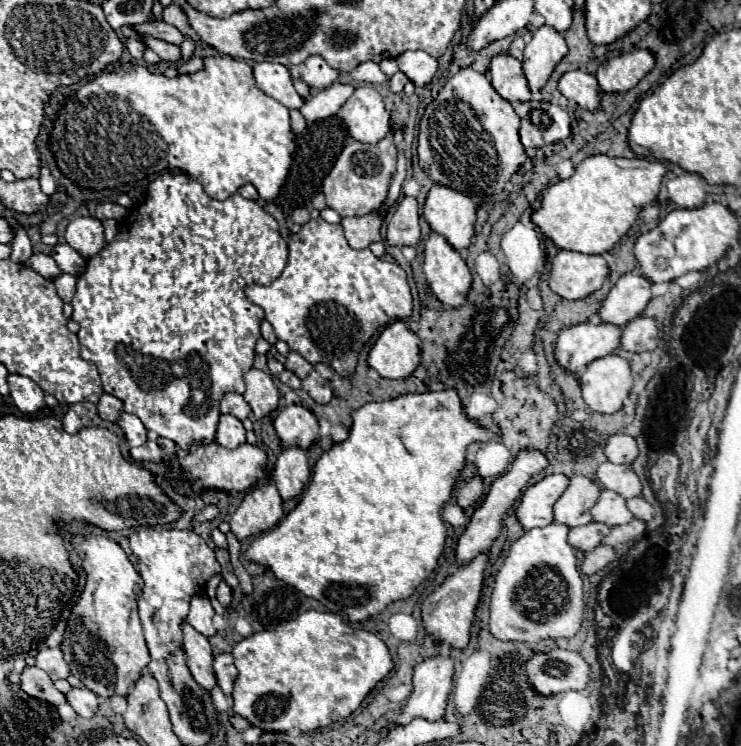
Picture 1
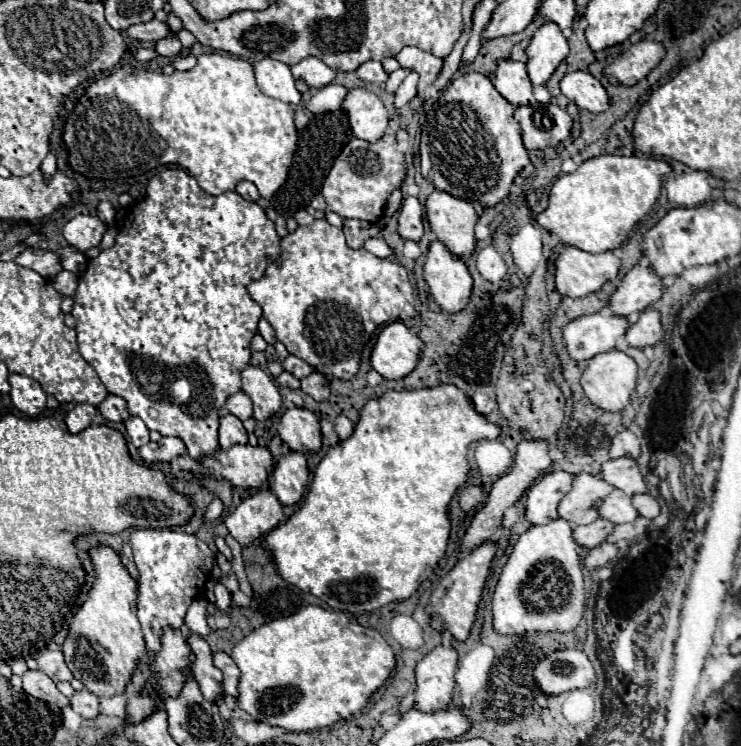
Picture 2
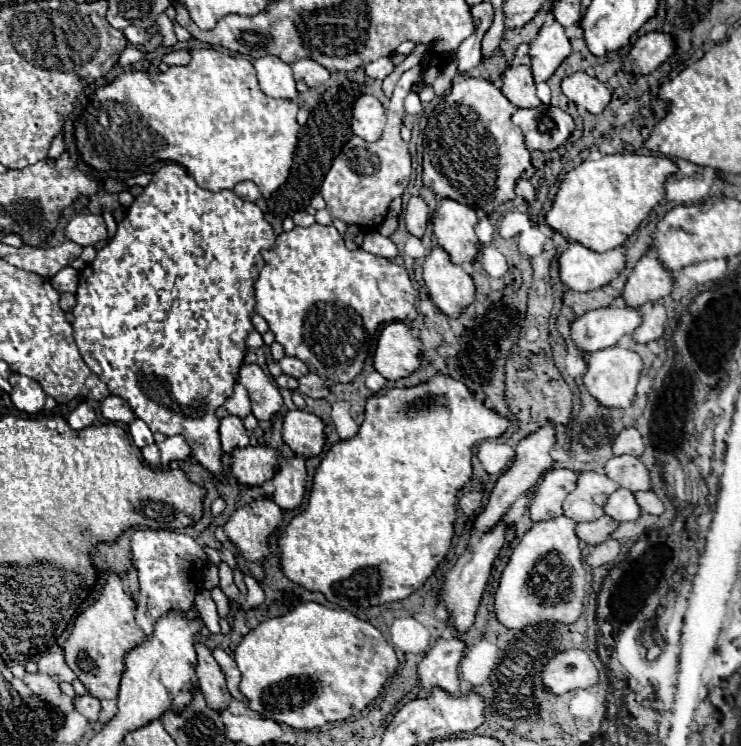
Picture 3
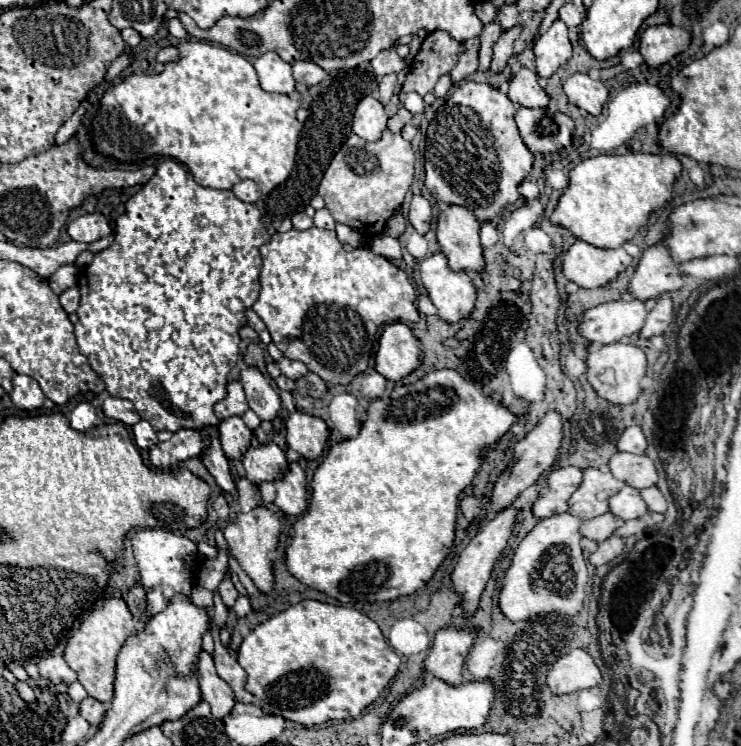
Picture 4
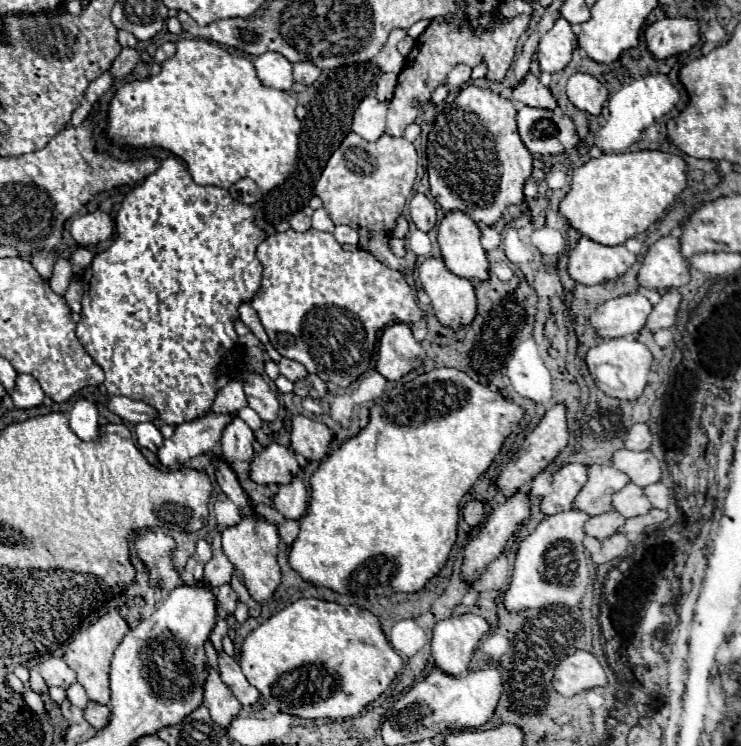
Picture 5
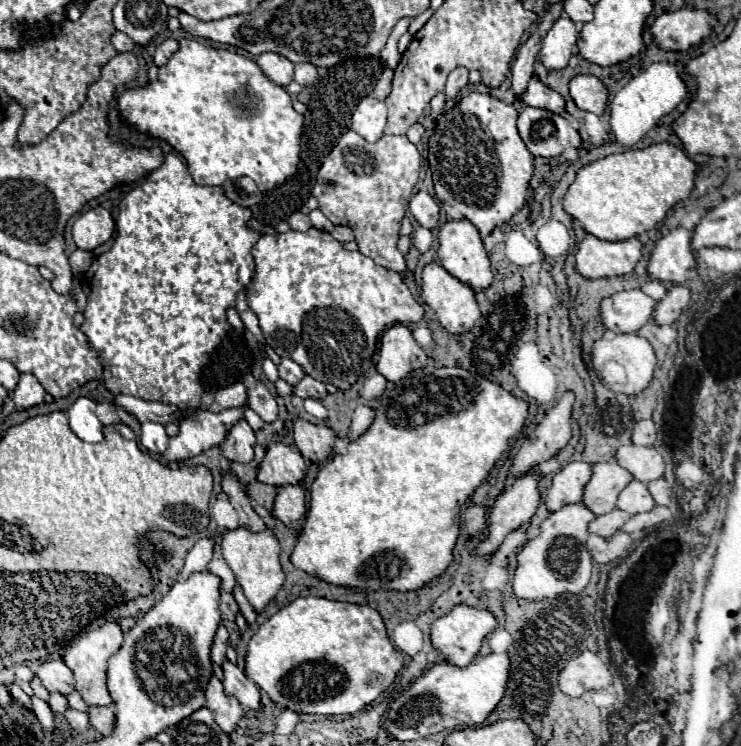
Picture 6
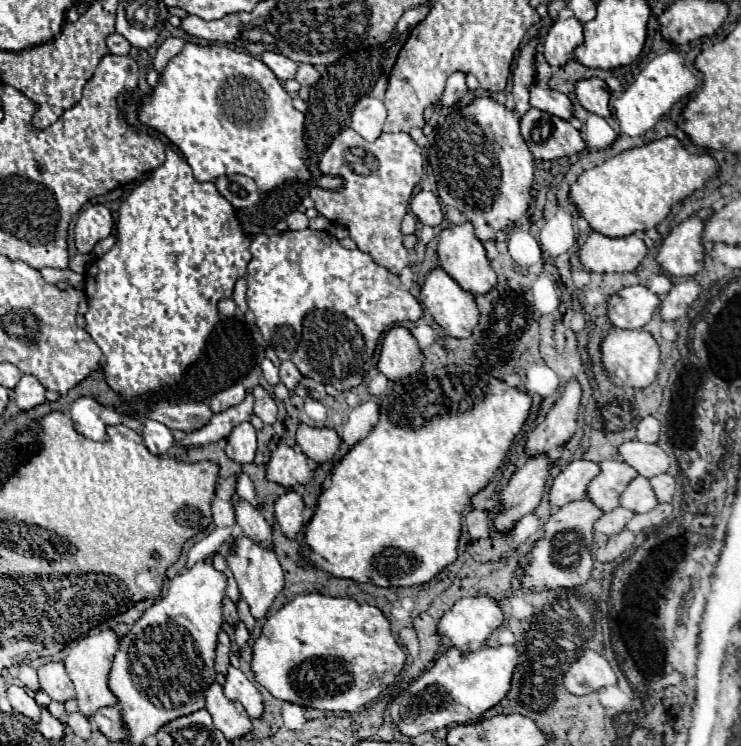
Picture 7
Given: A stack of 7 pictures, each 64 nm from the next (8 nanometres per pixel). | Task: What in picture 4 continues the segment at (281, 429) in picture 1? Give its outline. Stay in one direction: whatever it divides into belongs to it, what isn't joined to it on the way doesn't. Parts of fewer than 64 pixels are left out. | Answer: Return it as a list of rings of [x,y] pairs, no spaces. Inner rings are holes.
[[[294,412],[286,420],[286,442],[302,458],[318,458],[328,442],[328,426],[316,416]]]

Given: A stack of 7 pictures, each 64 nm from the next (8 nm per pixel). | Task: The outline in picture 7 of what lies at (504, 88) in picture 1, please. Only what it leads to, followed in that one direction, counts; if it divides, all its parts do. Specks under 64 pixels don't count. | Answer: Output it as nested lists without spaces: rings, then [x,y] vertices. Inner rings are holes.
[[[534,84],[530,88],[530,106],[544,110],[548,114],[560,116],[564,120],[570,120],[570,116],[572,116],[572,102],[562,92],[556,92],[550,88],[544,90],[538,84]]]

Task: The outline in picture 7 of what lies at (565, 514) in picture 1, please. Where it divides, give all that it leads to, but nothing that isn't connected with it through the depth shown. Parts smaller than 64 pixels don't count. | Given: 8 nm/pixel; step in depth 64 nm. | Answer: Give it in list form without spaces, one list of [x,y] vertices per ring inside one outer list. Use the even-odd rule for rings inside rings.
[[[602,460],[600,474],[588,484],[588,500],[602,512],[610,512],[618,506],[624,488],[638,476],[634,468],[620,460]]]

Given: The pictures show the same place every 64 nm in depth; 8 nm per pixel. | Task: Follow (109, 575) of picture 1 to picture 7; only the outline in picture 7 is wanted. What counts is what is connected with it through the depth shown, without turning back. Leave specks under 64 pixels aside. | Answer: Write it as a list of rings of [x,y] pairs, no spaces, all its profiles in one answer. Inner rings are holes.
[[[106,628],[102,630],[100,634],[90,634],[90,636],[82,636],[78,640],[74,640],[70,644],[70,650],[64,658],[64,666],[68,670],[68,676],[70,680],[74,682],[74,688],[76,688],[76,698],[78,698],[78,704],[80,704],[80,712],[84,716],[92,716],[92,712],[96,712],[96,708],[102,708],[102,706],[116,706],[118,700],[116,696],[110,692],[108,688],[108,672],[110,672],[110,664],[112,664],[112,658],[114,654],[118,652],[120,648],[120,638],[114,630]]]

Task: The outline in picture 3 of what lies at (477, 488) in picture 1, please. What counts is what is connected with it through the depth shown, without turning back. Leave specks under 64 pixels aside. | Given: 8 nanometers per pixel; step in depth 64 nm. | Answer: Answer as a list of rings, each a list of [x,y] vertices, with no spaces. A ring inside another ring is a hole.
[[[476,490],[466,492],[466,494],[460,496],[458,504],[460,504],[460,508],[462,508],[462,512],[466,516],[472,516],[472,514],[476,514],[482,508],[482,492],[476,492]]]

